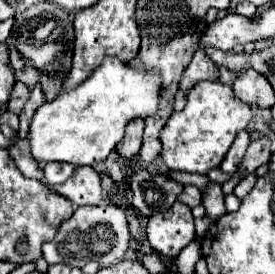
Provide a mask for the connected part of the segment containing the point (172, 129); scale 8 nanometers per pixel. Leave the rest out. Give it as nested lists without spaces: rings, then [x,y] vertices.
[[[202,81],[188,93],[186,107],[180,113],[172,113],[166,127],[160,133],[162,141],[162,161],[172,171],[186,171],[186,173],[208,173],[216,169],[224,155],[228,153],[230,145],[236,139],[236,133],[246,129],[252,117],[250,105],[234,97],[230,85],[216,83],[216,81]]]

